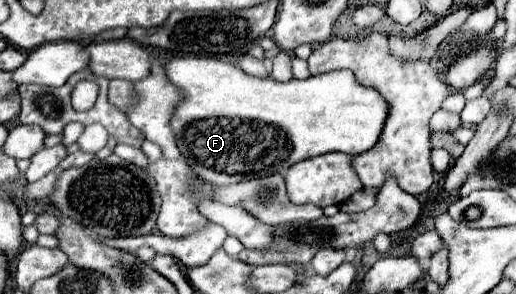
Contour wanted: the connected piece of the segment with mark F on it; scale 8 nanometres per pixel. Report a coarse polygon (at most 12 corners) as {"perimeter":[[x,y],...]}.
{"perimeter":[[163,59],[189,167],[217,187],[365,153],[385,99],[351,71],[277,83]]}

